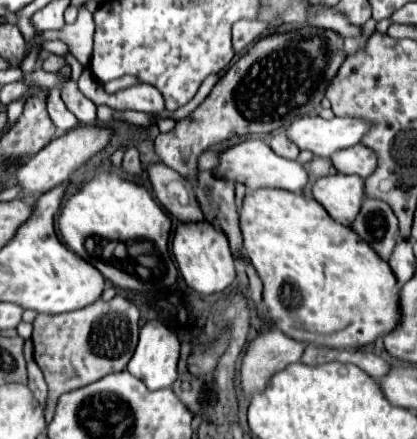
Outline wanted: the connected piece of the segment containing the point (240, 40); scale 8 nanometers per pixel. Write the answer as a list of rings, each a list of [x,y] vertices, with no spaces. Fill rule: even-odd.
[[[239,20],[233,24],[233,48],[235,52],[245,50],[255,40],[261,38],[261,32],[267,28],[267,22],[261,20]]]

